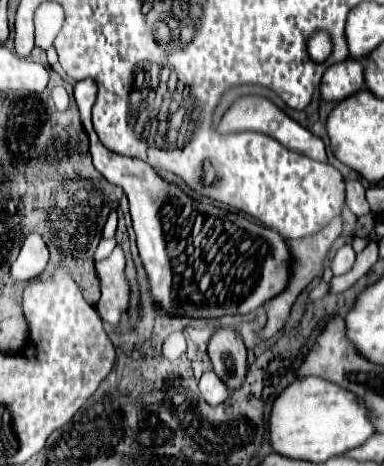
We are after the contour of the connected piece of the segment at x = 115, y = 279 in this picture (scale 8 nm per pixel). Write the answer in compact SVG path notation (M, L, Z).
M117 245L107 259L97 261L95 269L101 281L101 299L95 309L101 319L117 325L121 313L127 309L129 303L129 287L123 273L125 255L121 251L121 245Z

